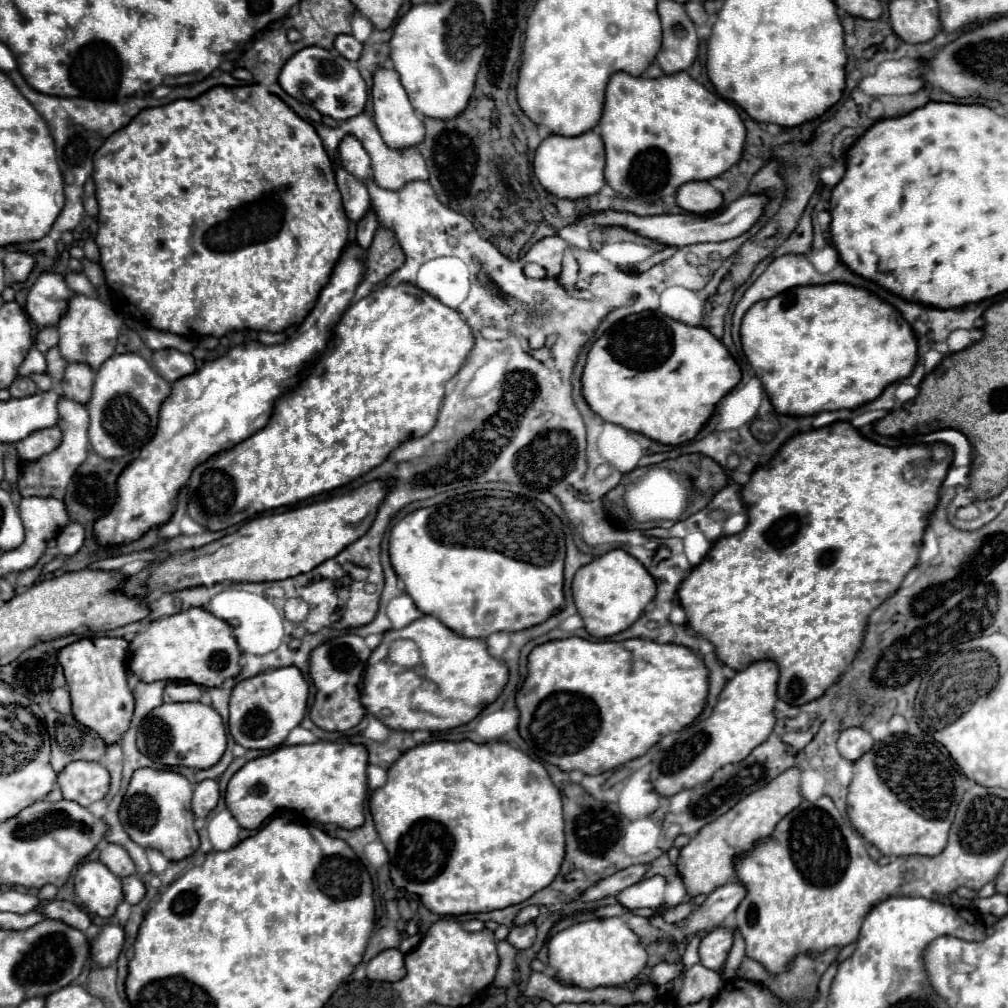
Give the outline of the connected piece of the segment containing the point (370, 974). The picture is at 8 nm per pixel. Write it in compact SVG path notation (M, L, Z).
M395 948L383 950L369 960L365 972L367 972L367 978L375 982L397 982L405 976L403 954Z

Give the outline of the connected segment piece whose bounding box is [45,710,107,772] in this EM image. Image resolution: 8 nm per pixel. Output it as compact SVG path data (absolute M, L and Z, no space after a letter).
M49 710L45 722L51 738L51 766L55 772L61 772L75 760L99 760L105 756L105 740L97 732L79 724L73 716Z

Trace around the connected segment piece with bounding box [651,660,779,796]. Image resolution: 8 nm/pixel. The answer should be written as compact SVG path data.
M761 660L739 670L719 694L719 702L707 720L695 722L677 734L663 736L651 750L651 784L657 794L673 796L685 788L695 788L727 764L745 760L755 746L765 742L775 728L779 668L773 660Z

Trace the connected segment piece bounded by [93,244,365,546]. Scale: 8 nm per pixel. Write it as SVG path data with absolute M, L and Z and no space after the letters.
M357 244L349 246L343 250L329 284L321 290L315 308L285 344L239 344L225 356L207 362L195 374L173 384L171 396L161 404L155 436L143 446L139 458L121 472L113 510L93 526L93 534L101 546L131 544L153 526L169 522L177 510L179 490L189 482L189 474L213 454L229 450L229 446L243 442L269 422L273 402L291 390L297 384L299 372L325 350L333 324L337 324L347 310L349 300L363 280L363 272L363 250Z

